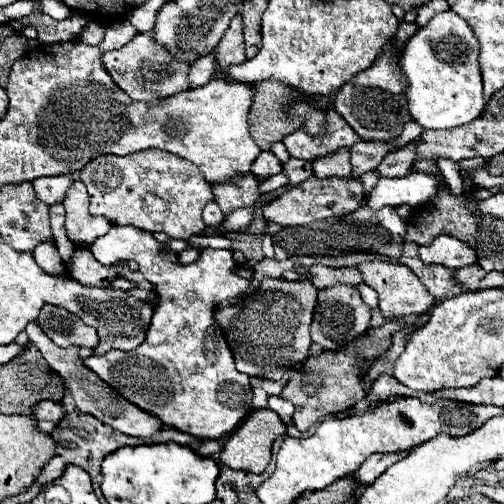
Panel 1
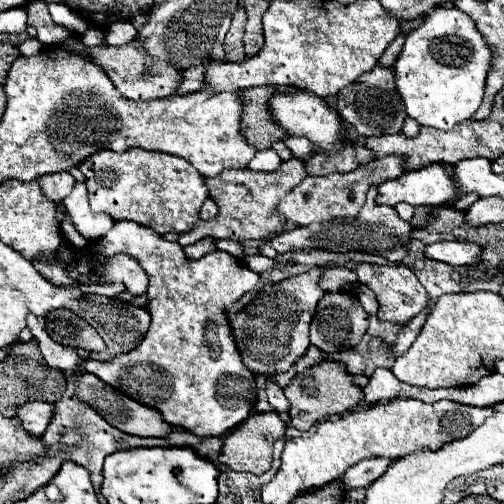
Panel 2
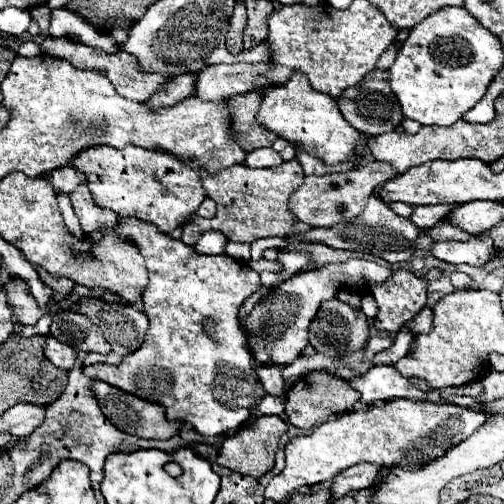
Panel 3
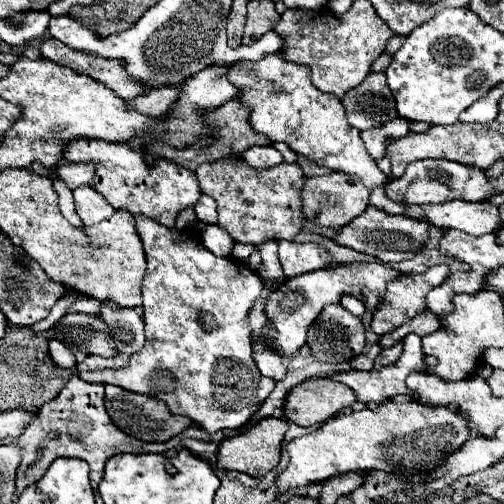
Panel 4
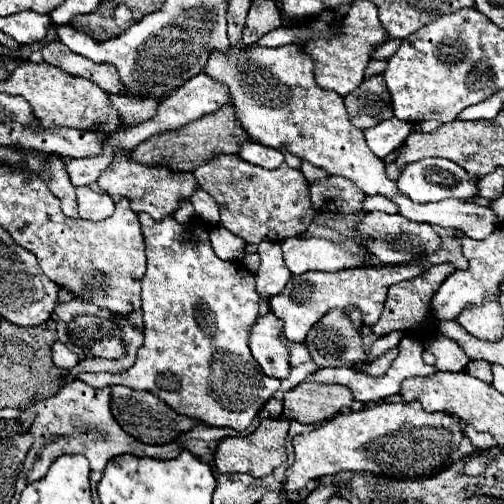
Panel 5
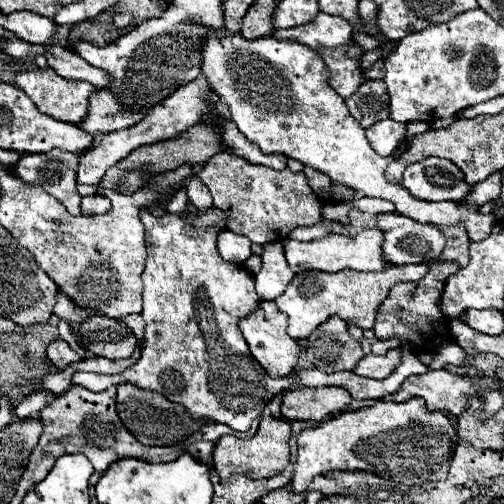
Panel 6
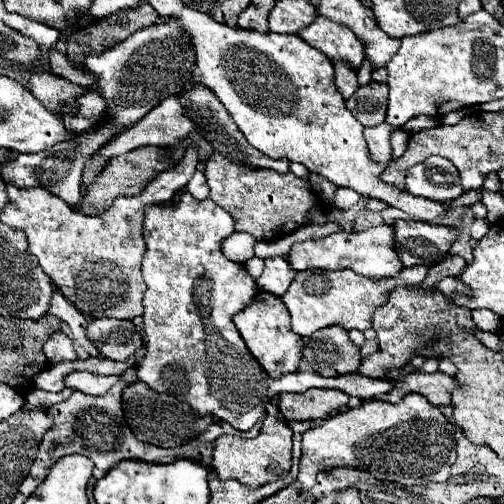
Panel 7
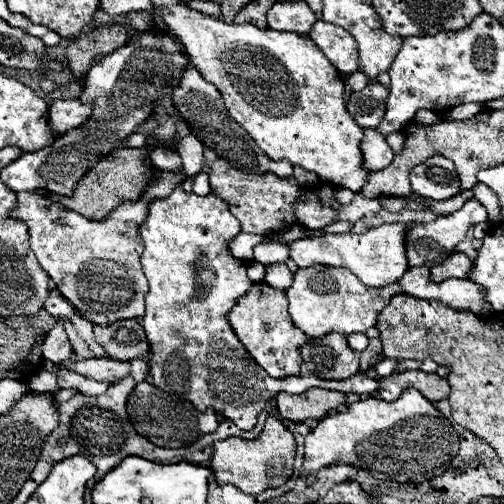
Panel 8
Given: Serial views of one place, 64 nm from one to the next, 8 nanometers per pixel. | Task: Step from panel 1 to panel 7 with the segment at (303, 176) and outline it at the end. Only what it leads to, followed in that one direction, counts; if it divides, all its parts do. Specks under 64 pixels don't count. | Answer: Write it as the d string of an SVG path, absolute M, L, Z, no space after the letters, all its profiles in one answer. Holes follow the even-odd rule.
M218 152L208 158L204 176L210 186L210 198L234 218L236 232L248 232L258 242L278 240L308 224L312 218L310 212L318 206L318 196L312 192L308 180L298 178L292 172L278 174L266 168L252 170L226 156L220 156Z

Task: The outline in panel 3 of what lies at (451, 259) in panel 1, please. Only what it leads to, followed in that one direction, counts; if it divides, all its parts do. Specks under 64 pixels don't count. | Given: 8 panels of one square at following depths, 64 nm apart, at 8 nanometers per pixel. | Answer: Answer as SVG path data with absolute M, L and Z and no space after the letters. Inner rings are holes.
M472 236L468 242L436 242L430 248L434 258L440 258L450 264L472 264L484 266L486 262L494 260L494 246L490 238Z

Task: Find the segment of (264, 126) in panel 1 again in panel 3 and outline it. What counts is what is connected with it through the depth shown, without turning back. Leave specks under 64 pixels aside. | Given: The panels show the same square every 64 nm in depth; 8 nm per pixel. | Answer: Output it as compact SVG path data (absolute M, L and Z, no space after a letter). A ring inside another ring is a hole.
M250 90L246 94L230 98L234 138L246 152L252 152L254 148L266 148L278 138L270 130L262 128L262 124L256 120L260 102L262 102L260 90Z

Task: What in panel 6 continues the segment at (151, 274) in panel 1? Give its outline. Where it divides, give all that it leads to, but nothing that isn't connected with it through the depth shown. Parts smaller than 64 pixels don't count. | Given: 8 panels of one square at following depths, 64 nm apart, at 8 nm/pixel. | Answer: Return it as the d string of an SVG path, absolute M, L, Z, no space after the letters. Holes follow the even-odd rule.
M188 204L188 216L164 214L160 218L142 212L142 224L146 230L146 248L148 260L146 270L142 274L144 280L144 310L142 318L146 320L146 334L144 334L144 348L140 360L124 370L120 376L102 376L102 374L86 374L76 372L72 384L80 384L88 390L100 392L116 384L134 384L144 390L154 390L166 396L172 402L182 404L188 414L196 420L212 420L218 424L226 424L232 430L246 432L254 418L258 418L264 406L282 390L290 388L288 378L270 378L260 364L250 356L248 344L238 328L238 322L252 312L258 310L260 298L254 290L254 276L242 265L226 262L220 258L216 250L216 234L226 228L224 214L218 208L212 212L196 212Z

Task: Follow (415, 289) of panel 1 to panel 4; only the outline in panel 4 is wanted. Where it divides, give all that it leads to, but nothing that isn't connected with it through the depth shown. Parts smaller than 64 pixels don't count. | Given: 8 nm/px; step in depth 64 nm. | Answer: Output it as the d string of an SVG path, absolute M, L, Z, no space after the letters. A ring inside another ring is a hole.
M432 266L424 274L400 274L400 278L392 280L386 284L386 294L380 298L380 306L372 318L372 332L376 334L388 334L396 328L400 328L404 322L414 318L418 312L426 308L426 294L434 288L440 286L448 276L448 266Z

